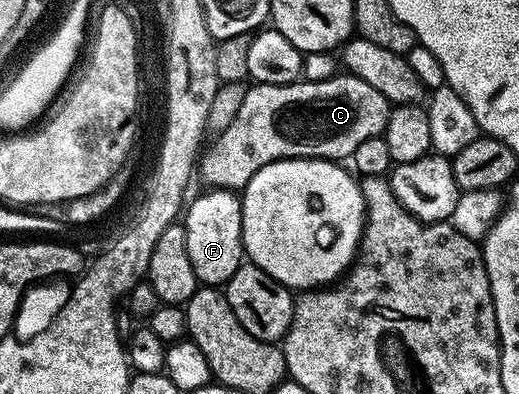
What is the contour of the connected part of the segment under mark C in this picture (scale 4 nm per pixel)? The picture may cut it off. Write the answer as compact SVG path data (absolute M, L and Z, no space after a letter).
M338 73L318 83L298 81L250 86L231 125L219 132L213 144L210 142L204 148L199 159L199 179L209 183L205 185L210 188L237 193L248 185L259 169L263 169L263 165L271 165L280 159L348 160L355 153L359 141L367 141L367 137L372 135L384 136L390 110L390 103L379 89L371 89L367 81L348 73Z

